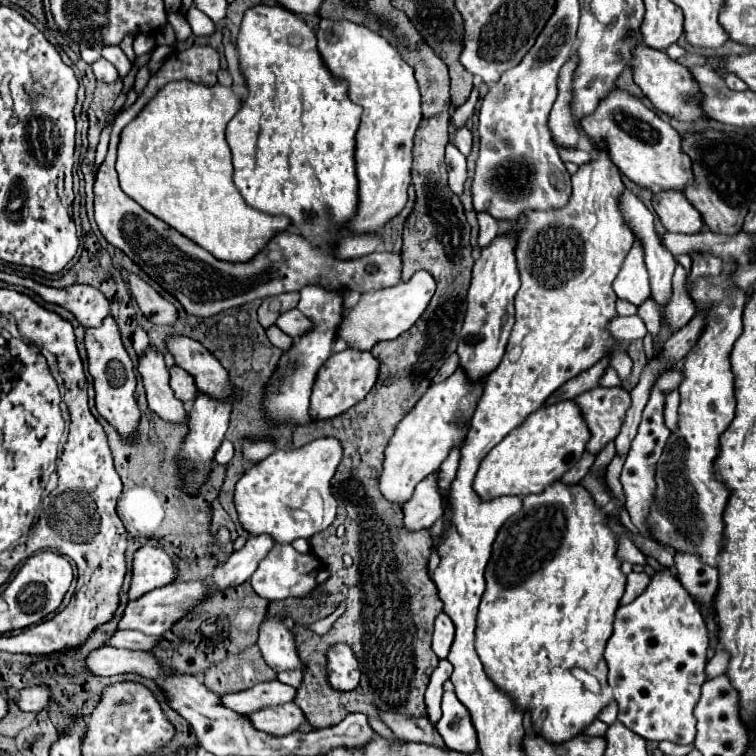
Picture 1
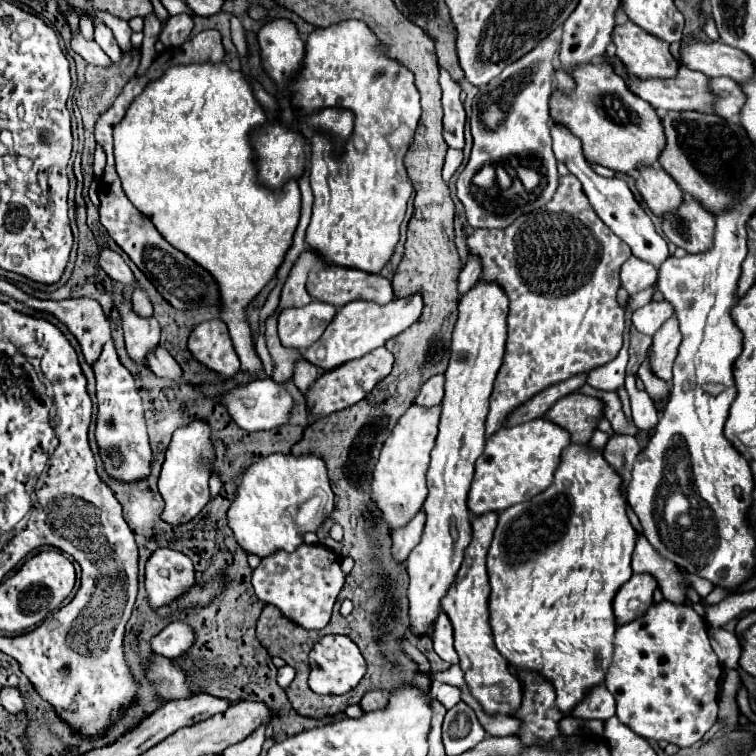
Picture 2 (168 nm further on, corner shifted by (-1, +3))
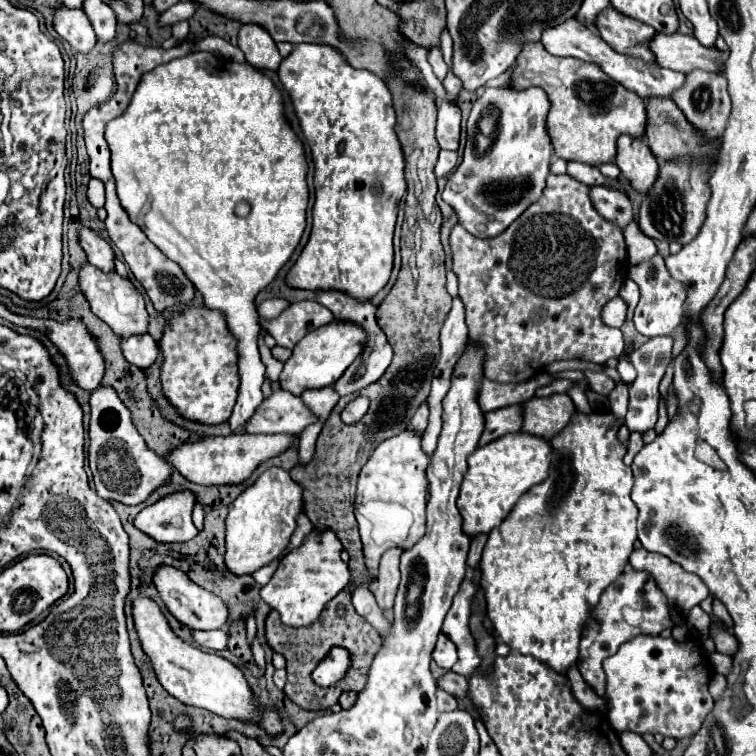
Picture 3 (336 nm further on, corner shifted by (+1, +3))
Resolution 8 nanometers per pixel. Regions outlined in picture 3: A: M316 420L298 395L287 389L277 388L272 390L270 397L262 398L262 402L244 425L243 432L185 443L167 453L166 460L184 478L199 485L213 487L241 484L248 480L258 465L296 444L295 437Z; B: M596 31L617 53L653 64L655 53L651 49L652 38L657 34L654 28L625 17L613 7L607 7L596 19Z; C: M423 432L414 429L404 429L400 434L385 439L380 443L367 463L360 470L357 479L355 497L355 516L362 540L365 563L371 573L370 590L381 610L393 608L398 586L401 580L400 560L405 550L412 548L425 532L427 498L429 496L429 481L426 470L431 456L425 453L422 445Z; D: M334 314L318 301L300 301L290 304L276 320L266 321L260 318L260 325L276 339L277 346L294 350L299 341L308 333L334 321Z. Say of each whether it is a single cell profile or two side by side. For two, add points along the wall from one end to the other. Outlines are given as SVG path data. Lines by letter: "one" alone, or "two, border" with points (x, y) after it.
A: two, border (243, 432), (284, 433), (295, 436)
B: one
C: two, border (404, 550), (398, 546), (388, 548), (379, 558), (377, 575), (373, 581)
D: one

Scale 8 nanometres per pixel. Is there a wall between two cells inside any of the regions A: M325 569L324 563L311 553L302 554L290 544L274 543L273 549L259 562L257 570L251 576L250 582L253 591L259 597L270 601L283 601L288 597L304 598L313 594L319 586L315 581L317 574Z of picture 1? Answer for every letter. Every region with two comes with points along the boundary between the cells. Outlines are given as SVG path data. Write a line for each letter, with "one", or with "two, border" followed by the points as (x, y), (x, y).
A: one

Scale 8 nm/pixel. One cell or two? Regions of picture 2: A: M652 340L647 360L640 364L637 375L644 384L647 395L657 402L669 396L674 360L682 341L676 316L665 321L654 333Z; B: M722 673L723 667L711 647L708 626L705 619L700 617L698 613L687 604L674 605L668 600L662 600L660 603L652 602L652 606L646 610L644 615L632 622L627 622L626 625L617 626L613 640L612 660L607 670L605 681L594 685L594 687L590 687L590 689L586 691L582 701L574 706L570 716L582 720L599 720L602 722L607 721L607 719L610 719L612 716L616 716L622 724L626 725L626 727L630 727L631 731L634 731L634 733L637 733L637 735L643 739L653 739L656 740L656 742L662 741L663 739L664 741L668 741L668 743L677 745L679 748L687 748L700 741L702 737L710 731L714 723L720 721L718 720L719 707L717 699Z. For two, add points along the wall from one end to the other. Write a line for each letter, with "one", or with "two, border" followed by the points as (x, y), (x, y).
A: two, border (647, 360), (646, 365), (659, 378), (669, 383)
B: two, border (602, 684), (615, 700), (615, 715)

